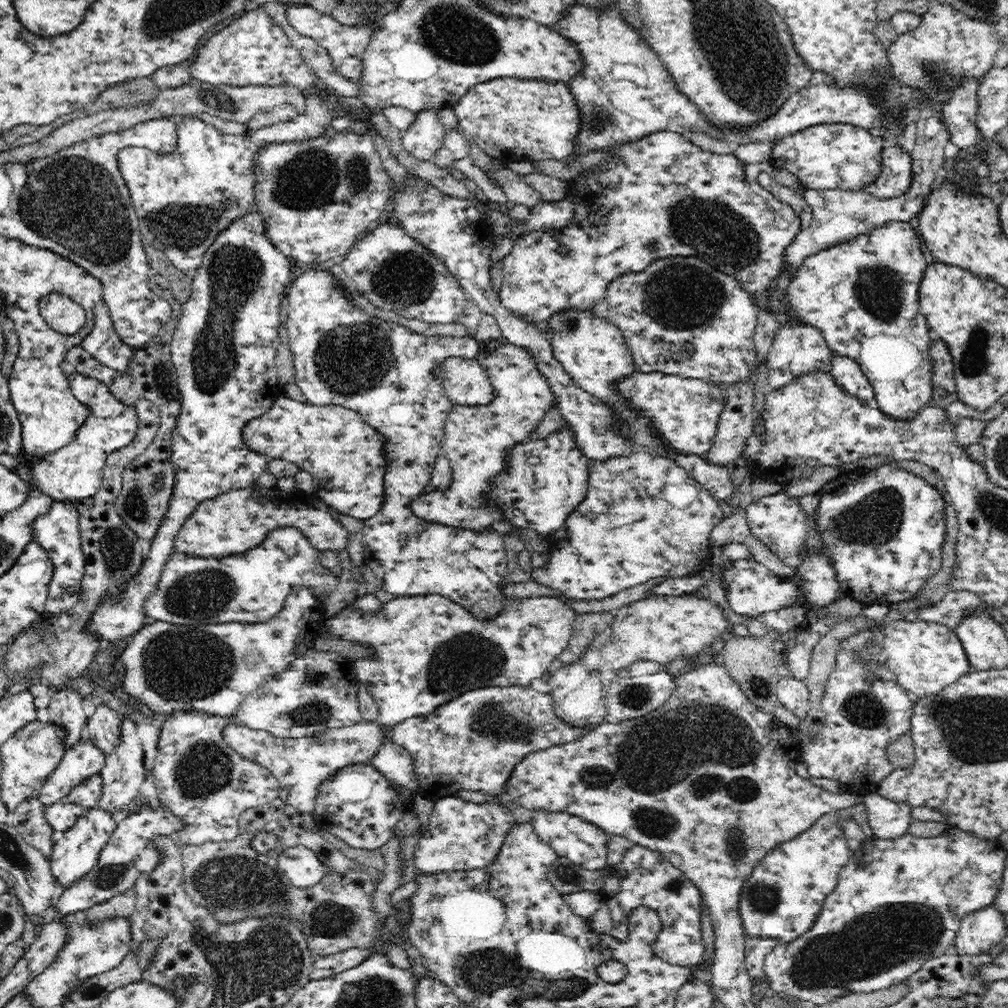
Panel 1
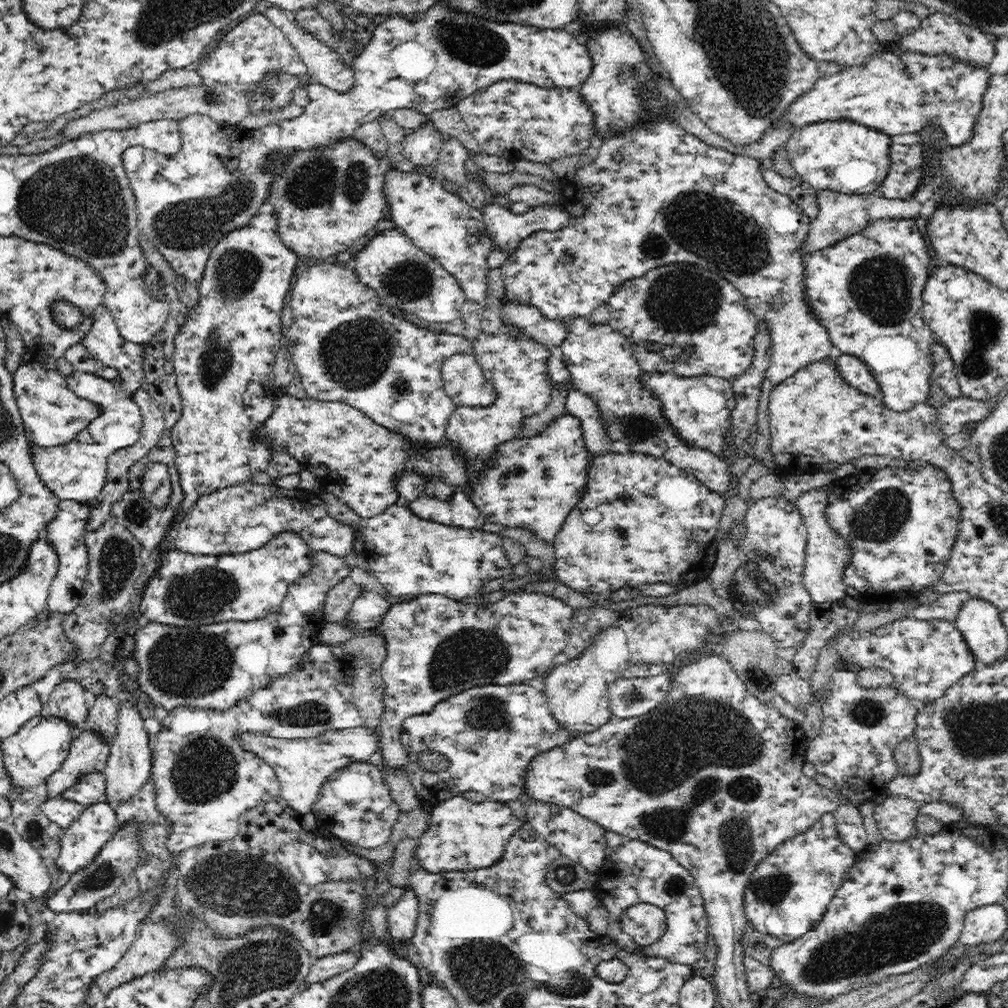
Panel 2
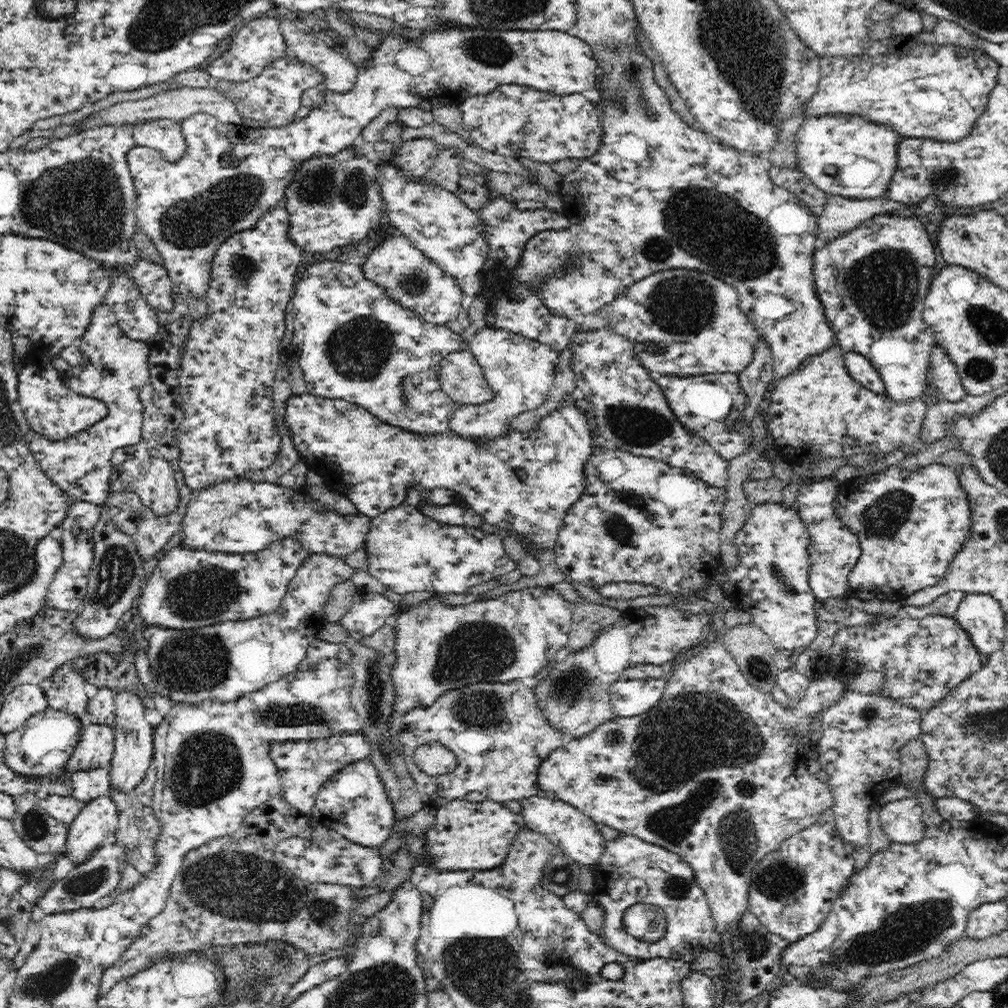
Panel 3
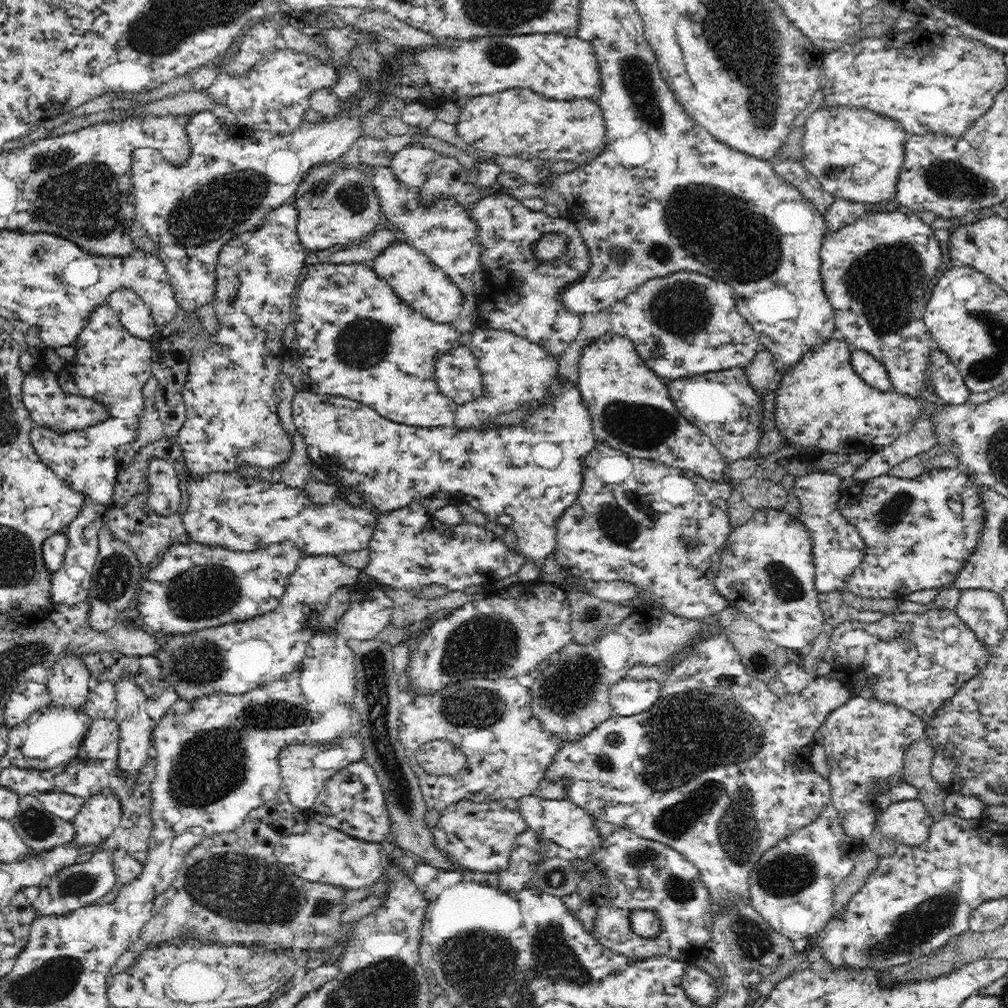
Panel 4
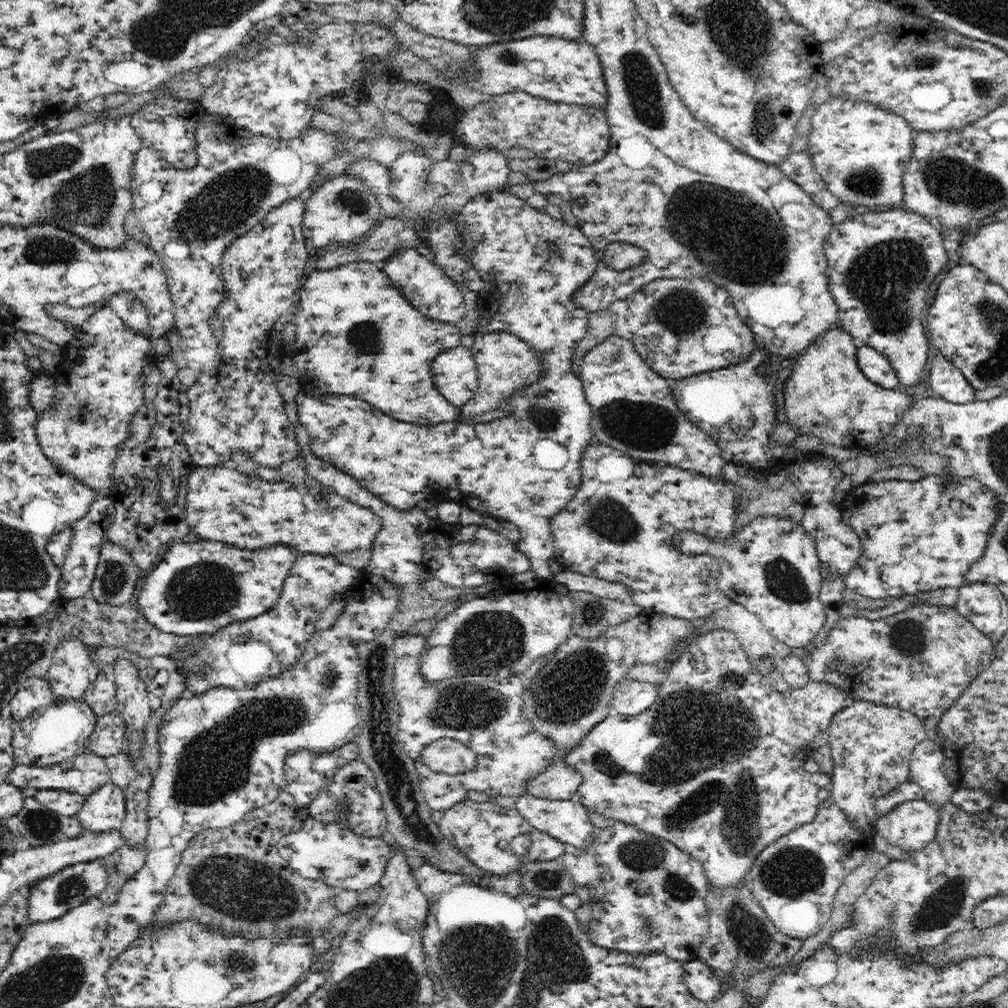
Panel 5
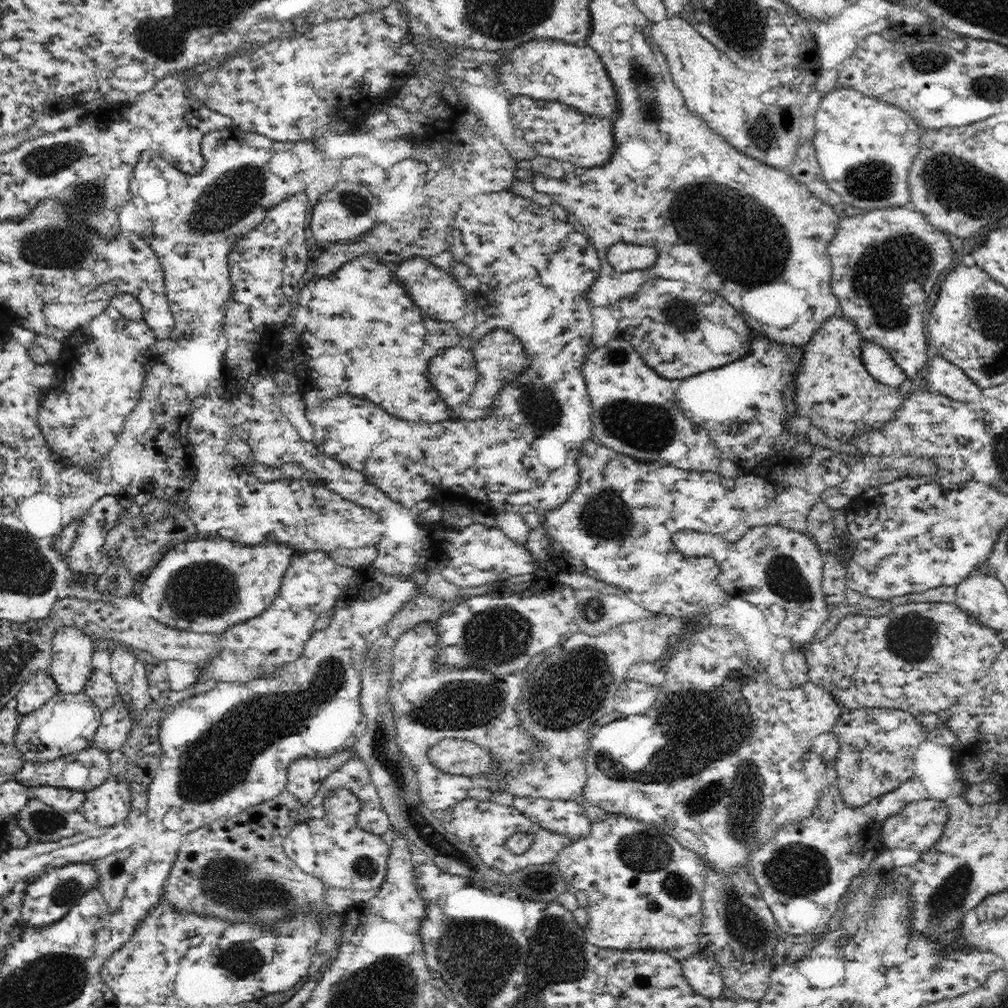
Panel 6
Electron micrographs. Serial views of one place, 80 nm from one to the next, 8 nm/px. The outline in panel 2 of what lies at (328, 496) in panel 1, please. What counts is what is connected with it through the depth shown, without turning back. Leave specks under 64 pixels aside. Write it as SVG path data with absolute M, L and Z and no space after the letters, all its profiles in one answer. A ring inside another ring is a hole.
M284 395L274 398L275 405L272 416L265 426L264 445L275 447L287 446L287 450L300 462L302 470L309 470L322 480L321 488L336 494L343 499L355 513L364 518L372 518L382 514L389 506L399 501L398 484L404 476L422 477L425 483L444 482L454 486L468 495L468 499L486 522L522 528L540 541L552 545L560 532L566 516L587 489L586 466L590 457L584 434L583 419L571 411L562 412L546 423L544 430L532 436L514 436L489 451L484 458L475 458L463 450L462 442L450 438L420 444L391 427L382 426L375 419L367 416L346 402L328 401L324 399L296 398Z

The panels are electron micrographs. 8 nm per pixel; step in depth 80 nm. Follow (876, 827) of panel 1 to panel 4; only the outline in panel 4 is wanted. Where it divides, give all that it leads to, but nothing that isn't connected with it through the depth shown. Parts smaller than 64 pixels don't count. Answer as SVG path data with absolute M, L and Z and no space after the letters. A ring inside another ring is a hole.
M919 798L898 802L881 811L878 830L896 845L922 846L935 823L932 813Z

